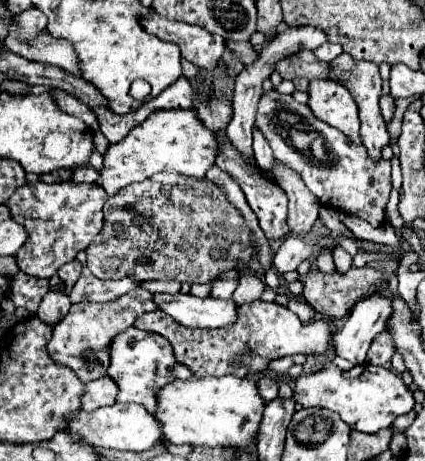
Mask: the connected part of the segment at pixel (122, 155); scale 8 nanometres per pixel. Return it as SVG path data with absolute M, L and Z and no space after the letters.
M156 110L142 124L134 126L130 134L118 142L110 144L104 154L104 168L100 170L98 184L114 196L128 184L142 182L158 172L178 172L194 178L204 178L206 172L216 166L218 140L194 110Z

